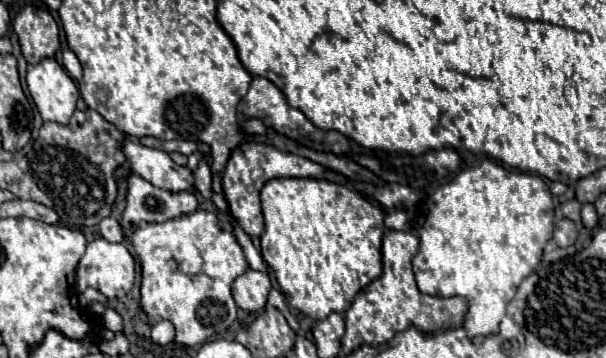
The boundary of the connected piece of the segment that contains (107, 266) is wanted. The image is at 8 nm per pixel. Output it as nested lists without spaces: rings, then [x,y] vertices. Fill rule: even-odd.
[[[96,237],[92,243],[88,243],[88,249],[84,253],[84,257],[80,259],[78,267],[76,267],[76,285],[80,289],[84,287],[94,287],[98,289],[106,299],[116,299],[120,295],[126,295],[132,285],[134,285],[134,257],[130,255],[130,251],[122,245],[122,243],[110,243],[102,237]]]

